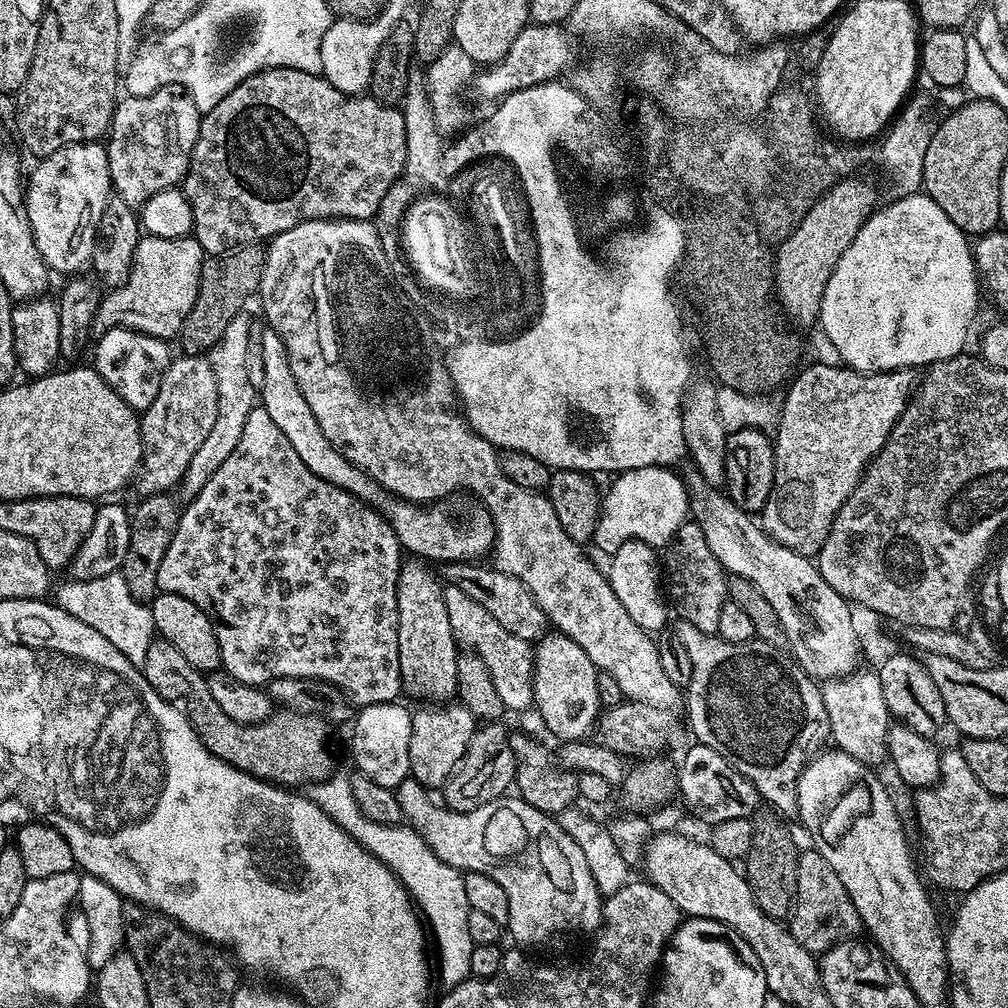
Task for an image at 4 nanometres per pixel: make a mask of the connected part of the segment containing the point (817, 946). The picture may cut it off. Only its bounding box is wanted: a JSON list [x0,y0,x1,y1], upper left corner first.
[790,850,862,954]

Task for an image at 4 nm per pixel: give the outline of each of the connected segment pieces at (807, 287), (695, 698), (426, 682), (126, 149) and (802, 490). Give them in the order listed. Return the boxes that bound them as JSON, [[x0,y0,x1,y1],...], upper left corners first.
[[775,174,878,324],[674,619,830,817],[396,558,458,700],[106,88,201,206],[758,364,918,558]]

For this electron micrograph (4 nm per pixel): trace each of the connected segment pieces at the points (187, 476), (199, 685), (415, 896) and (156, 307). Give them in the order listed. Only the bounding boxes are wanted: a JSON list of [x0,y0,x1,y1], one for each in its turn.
[[182,310,258,498],[142,638,333,786],[311,775,473,985],[91,235,206,342]]

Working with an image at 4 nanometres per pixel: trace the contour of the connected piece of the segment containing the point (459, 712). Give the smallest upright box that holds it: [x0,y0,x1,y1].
[409,702,478,790]

